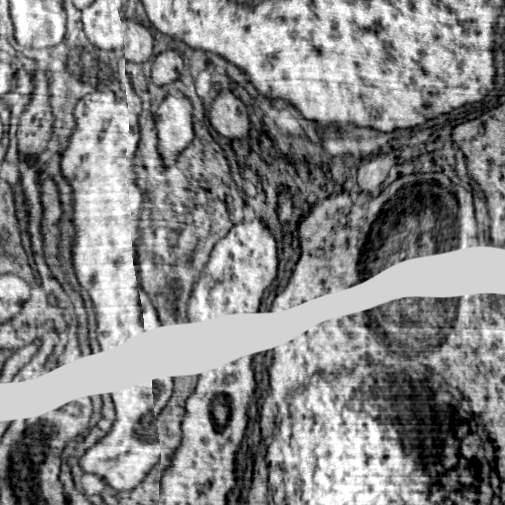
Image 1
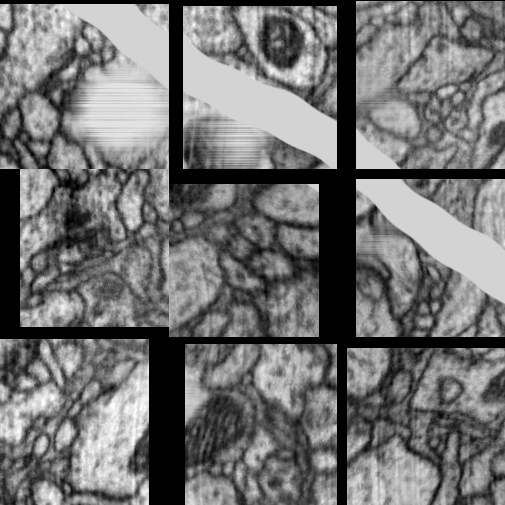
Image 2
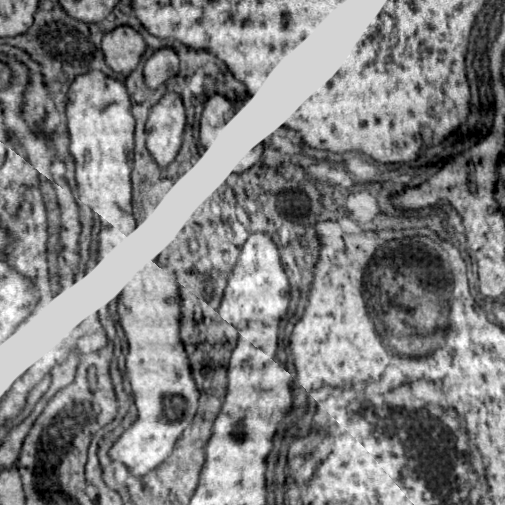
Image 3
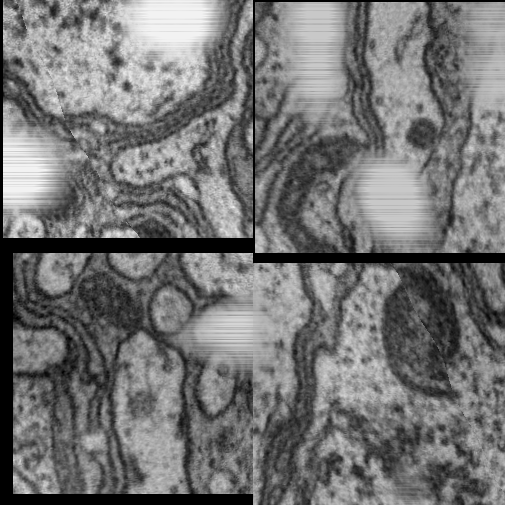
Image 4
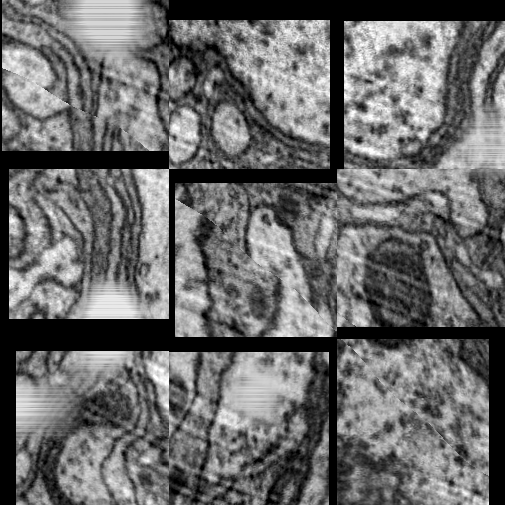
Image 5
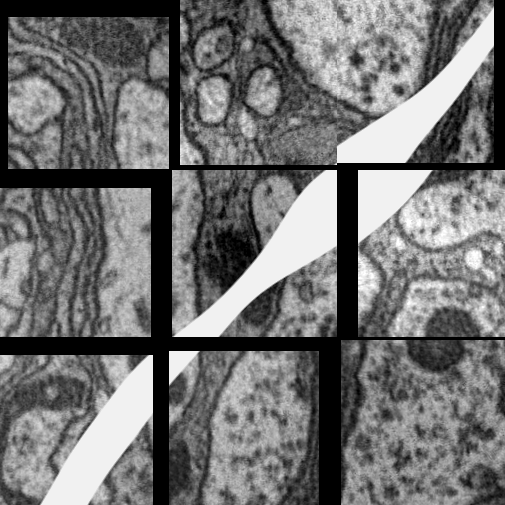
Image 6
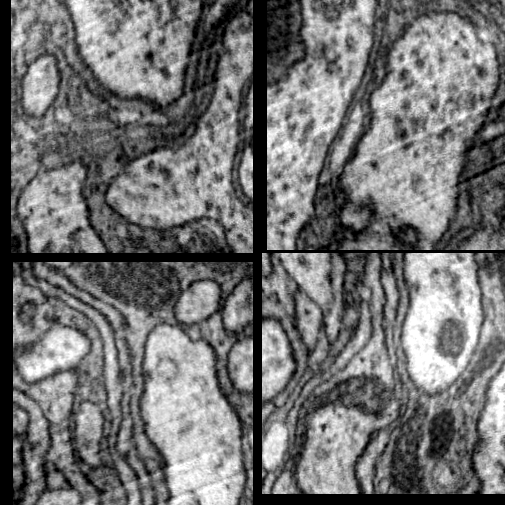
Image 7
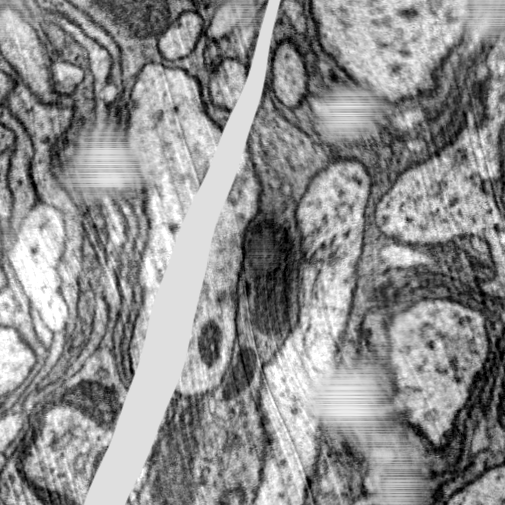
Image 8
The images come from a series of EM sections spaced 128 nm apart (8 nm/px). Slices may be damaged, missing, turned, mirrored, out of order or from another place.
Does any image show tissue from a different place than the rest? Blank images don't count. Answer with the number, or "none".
2

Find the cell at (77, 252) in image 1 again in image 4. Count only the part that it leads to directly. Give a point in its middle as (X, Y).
(149, 376)

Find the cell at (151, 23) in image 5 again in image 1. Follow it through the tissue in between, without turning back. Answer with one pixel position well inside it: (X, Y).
(134, 42)

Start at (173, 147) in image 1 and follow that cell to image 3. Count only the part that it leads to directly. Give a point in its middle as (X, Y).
(166, 126)

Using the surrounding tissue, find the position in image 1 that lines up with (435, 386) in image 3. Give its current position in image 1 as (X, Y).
(435, 385)

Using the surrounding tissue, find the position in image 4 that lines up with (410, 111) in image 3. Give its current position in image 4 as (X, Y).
(155, 85)

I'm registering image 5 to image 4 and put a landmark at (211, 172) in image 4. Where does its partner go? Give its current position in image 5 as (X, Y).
(461, 184)

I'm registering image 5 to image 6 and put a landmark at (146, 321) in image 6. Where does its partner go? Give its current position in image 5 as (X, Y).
(194, 330)

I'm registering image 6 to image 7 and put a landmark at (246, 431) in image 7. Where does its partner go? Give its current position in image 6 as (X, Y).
(222, 144)

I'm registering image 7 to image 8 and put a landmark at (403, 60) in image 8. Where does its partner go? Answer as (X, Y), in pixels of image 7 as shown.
(147, 38)

